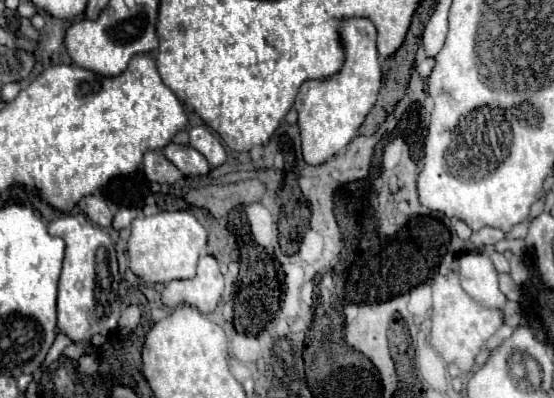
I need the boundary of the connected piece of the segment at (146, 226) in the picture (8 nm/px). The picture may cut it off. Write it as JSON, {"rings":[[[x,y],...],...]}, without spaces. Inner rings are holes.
{"rings":[[[159,212],[155,216],[139,216],[131,224],[131,236],[127,244],[129,268],[135,276],[149,284],[189,280],[195,276],[195,266],[205,244],[207,230],[189,212]]]}

